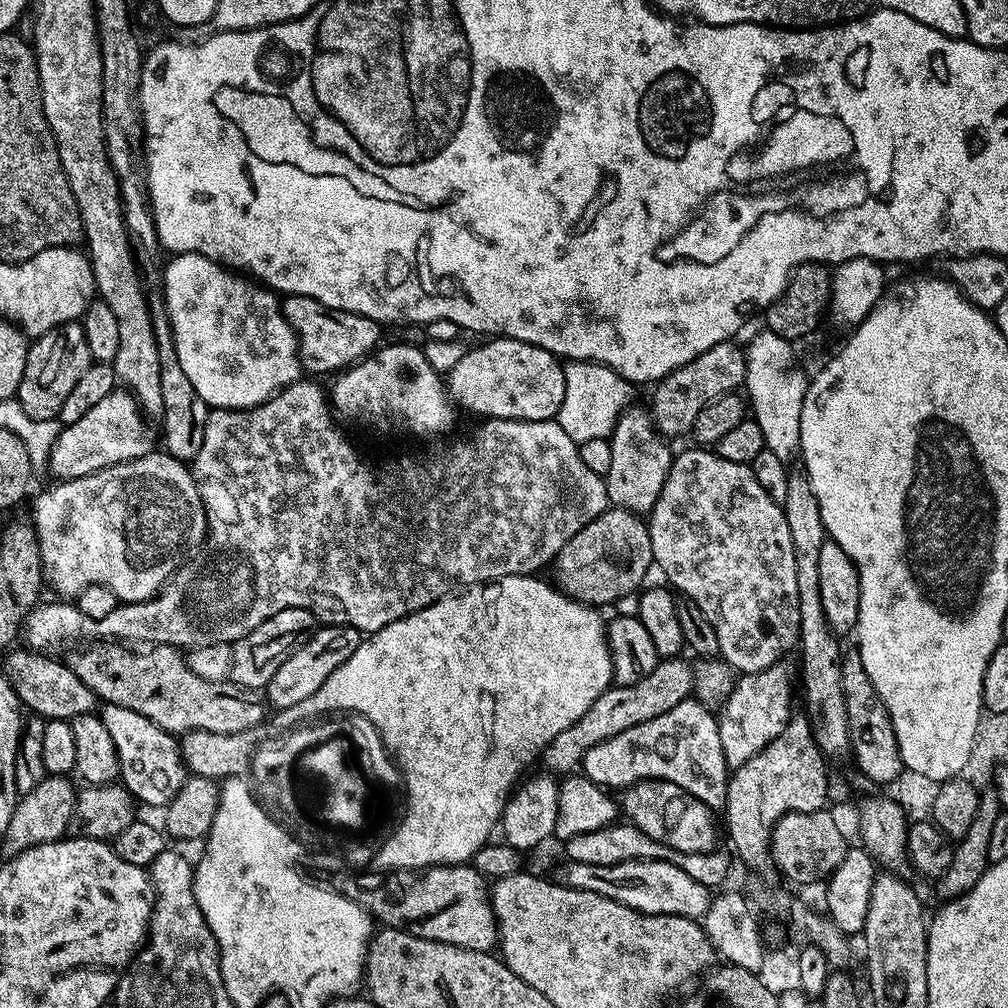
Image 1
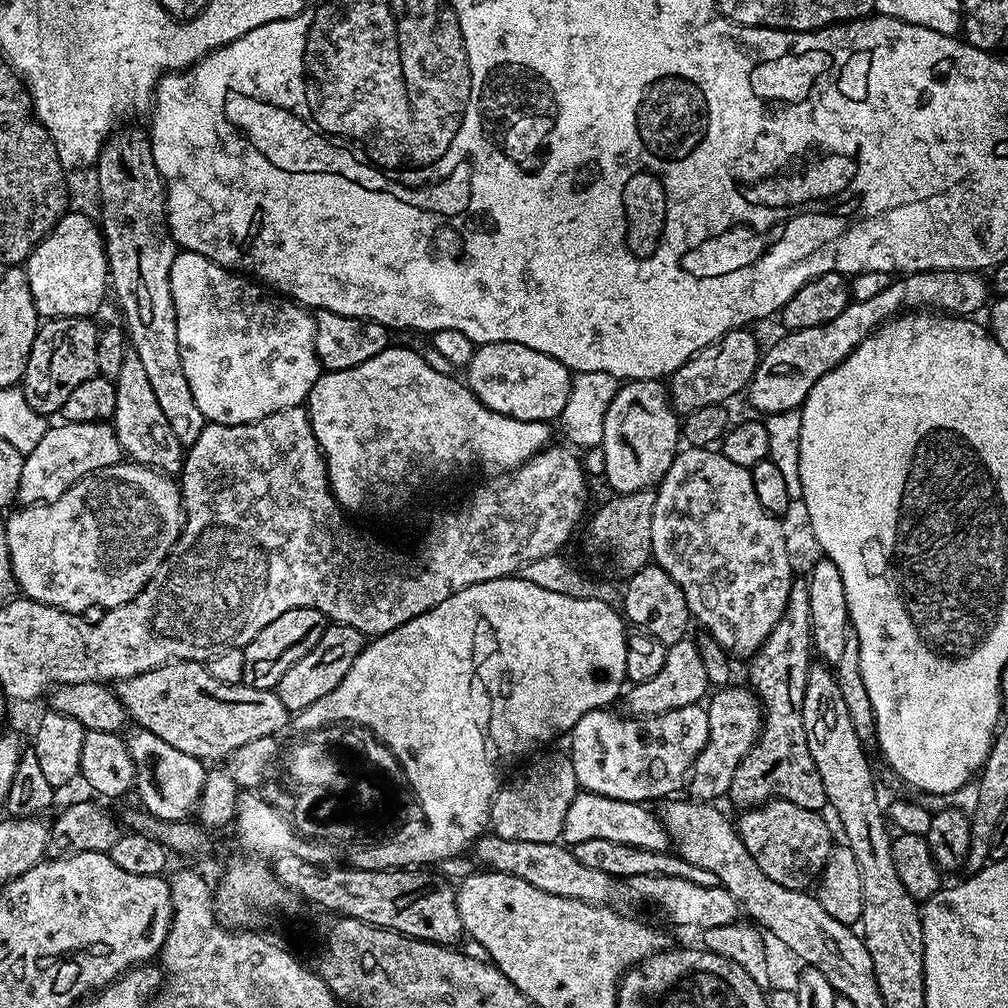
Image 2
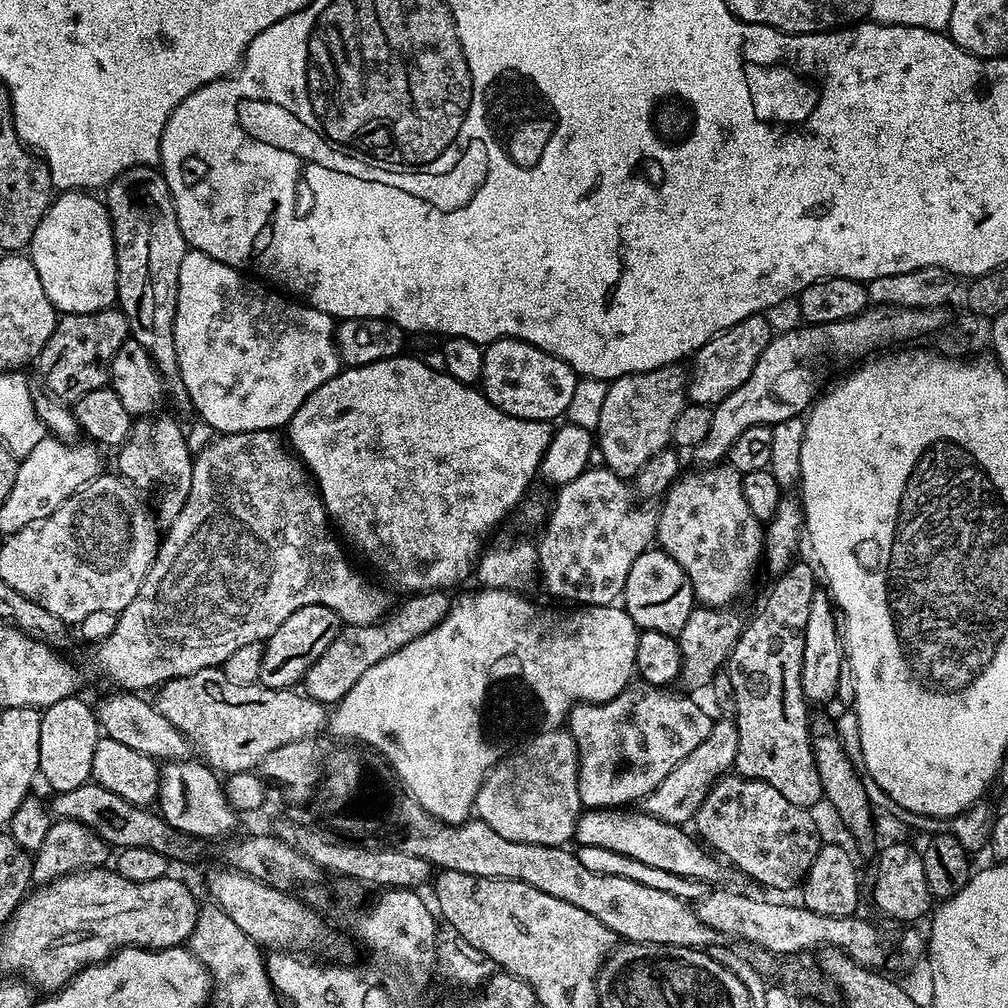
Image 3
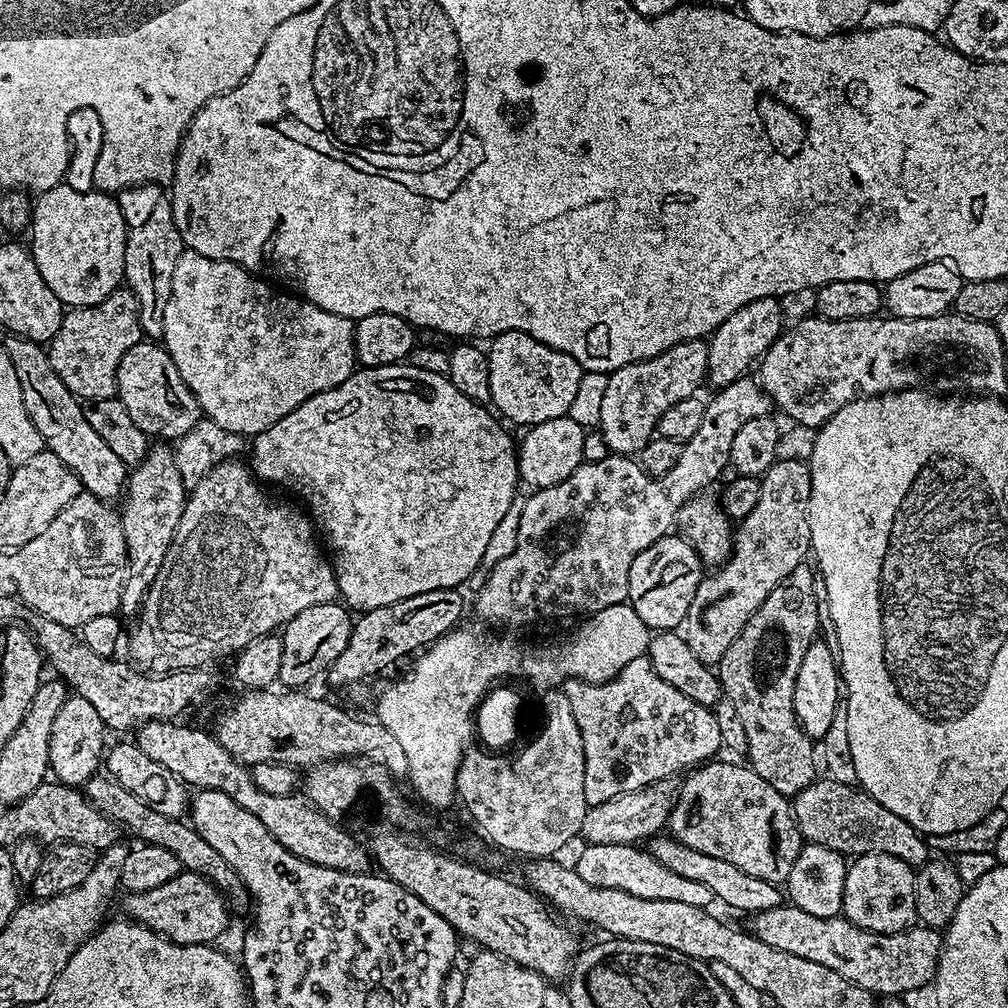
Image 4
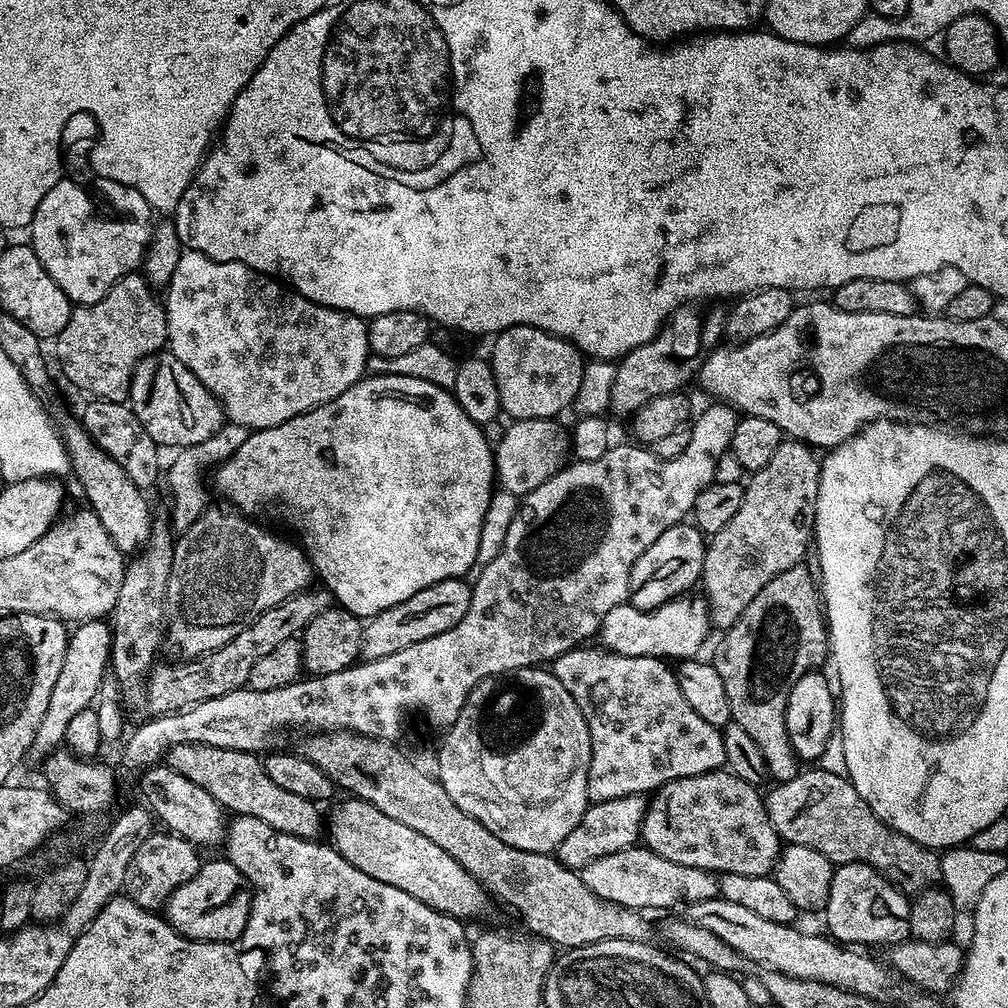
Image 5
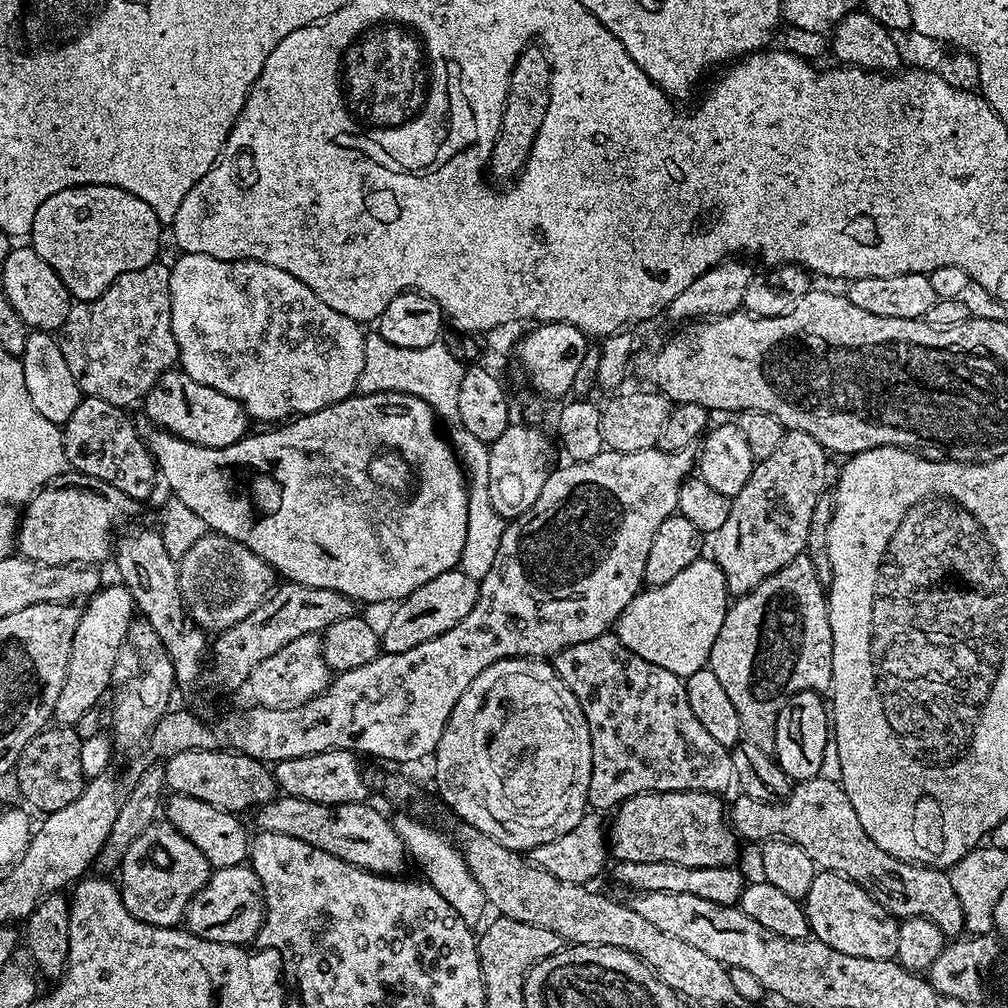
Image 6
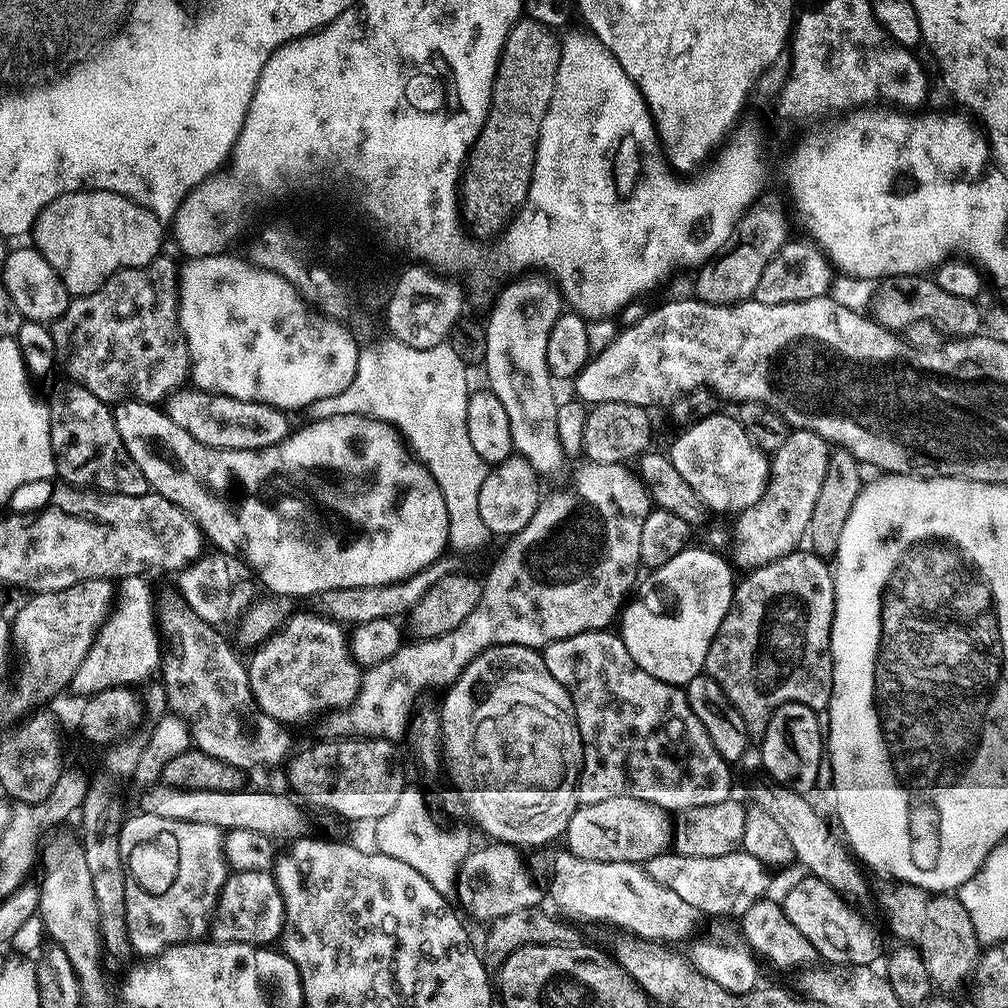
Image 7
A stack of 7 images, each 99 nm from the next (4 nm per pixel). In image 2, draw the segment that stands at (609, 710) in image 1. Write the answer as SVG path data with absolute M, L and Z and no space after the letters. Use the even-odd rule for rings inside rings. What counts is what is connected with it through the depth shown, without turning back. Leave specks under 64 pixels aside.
M685 638L667 645L666 662L662 662L662 670L641 684L632 684L623 693L622 704L628 707L627 715L632 718L657 716L670 710L682 710L682 706L700 704L709 695L710 685L706 678L706 665L702 662L702 654L698 654L695 639Z

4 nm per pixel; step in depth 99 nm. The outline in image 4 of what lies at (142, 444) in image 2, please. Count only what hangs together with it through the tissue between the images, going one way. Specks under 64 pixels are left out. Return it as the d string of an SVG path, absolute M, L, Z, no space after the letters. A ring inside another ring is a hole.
M153 443L142 458L142 462L131 469L121 513L128 552L128 569L125 572L118 609L123 617L135 617L144 604L148 590L165 560L170 542L177 533L178 522L181 521L182 510L185 509L187 493L188 489L175 464L173 449L167 443Z

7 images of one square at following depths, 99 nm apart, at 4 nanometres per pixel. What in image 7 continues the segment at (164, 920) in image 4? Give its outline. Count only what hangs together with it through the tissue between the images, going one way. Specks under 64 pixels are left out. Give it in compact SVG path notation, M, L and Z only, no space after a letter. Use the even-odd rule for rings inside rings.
M233 871L220 891L220 902L212 917L210 936L213 941L222 943L272 946L281 939L286 917L284 899L276 885L275 875L268 872Z

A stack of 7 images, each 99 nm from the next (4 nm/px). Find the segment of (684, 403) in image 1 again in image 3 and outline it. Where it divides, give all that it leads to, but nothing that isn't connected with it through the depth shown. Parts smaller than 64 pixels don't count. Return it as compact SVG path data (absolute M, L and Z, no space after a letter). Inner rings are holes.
M764 314L742 318L742 322L738 322L733 328L724 329L720 335L700 347L691 361L692 372L690 368L686 376L686 396L691 403L715 406L731 392L738 390L738 386L742 386L746 378L750 378L754 362L758 362L762 350L766 350L774 335L768 318Z

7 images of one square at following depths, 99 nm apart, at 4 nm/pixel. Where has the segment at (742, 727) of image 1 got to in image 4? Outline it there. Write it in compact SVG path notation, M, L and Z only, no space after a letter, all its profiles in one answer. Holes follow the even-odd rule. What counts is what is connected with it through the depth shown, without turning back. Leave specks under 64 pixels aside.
M675 777L659 779L641 790L626 791L607 802L591 805L580 827L581 837L589 844L612 845L636 844L657 835L668 823L679 785Z

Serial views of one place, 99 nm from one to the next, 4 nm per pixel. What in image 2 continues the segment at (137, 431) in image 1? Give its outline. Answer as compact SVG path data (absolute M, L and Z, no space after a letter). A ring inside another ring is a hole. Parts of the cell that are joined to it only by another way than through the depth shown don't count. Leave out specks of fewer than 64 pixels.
M111 423L69 424L49 427L43 434L38 446L25 455L21 485L17 499L23 505L48 503L56 501L84 476L92 475L121 463L120 442L116 437L116 429Z

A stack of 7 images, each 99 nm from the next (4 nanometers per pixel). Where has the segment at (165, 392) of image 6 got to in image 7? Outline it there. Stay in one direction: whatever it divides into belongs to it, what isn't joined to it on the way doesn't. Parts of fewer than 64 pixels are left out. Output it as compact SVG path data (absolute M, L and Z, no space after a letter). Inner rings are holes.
M195 386L177 388L167 397L166 411L170 419L182 426L182 430L211 448L258 452L282 442L294 428L294 424L288 421L287 411L272 408L268 404L252 404L248 400L235 400L229 396L202 392Z

